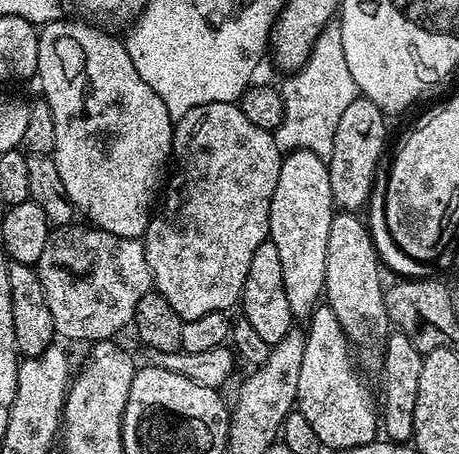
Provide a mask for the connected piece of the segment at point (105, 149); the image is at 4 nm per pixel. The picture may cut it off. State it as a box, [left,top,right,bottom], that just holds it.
[36,18,175,240]

